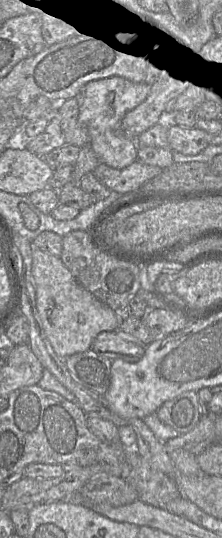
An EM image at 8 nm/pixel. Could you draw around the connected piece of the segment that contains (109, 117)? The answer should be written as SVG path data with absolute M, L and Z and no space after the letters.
M119 76L88 82L79 94L79 120L86 127L89 134L89 144L100 163L115 169L123 169L137 157L135 139L122 134L121 121L125 114L148 96L150 86L144 82L135 83Z

